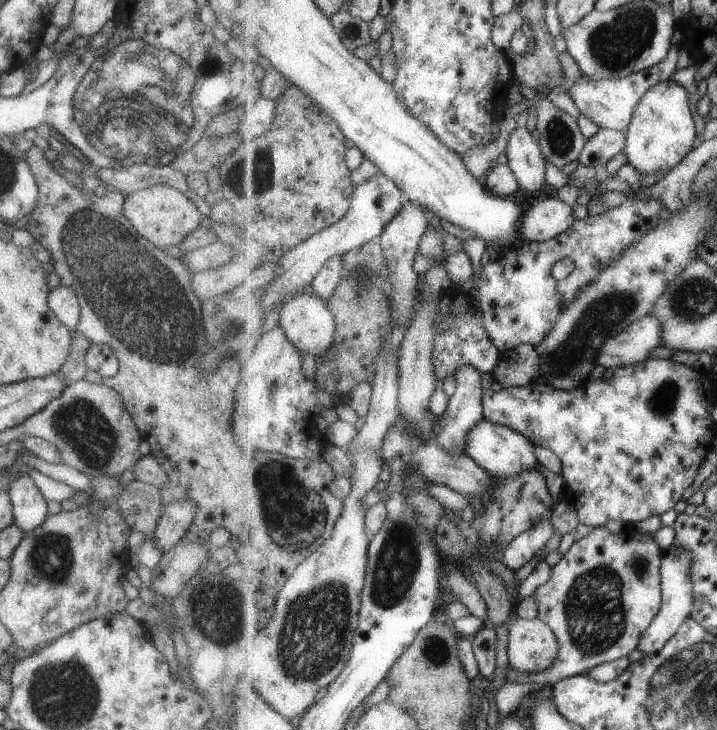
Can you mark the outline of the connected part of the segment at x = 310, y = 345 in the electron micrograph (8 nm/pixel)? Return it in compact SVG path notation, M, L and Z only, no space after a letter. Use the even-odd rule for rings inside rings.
M299 294L289 299L278 310L273 321L281 325L287 338L305 354L315 359L322 357L334 345L336 340L336 318L328 306L328 302L315 294Z

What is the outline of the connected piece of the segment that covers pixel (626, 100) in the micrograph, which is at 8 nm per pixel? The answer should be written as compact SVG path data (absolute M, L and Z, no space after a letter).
M681 44L673 45L665 60L662 60L658 65L652 66L650 69L640 70L621 80L603 79L597 81L582 74L581 78L569 89L569 95L580 109L580 112L589 116L595 124L599 124L599 128L627 132L638 102L653 86L671 80L671 74L678 70L677 58L681 47Z

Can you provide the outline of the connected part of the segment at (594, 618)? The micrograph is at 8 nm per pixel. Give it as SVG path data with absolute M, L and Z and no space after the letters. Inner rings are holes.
M594 527L593 530L585 537L575 541L570 549L563 555L563 560L551 568L551 576L548 581L541 585L535 592L535 600L539 602L539 619L546 622L551 630L555 631L555 636L559 641L559 654L554 665L547 670L543 670L538 673L526 673L521 670L515 670L510 664L506 668L505 681L521 682L521 683L536 683L542 686L557 684L560 680L565 680L570 676L575 676L577 673L584 674L589 673L590 670L597 668L600 664L619 660L620 658L628 657L633 650L636 650L639 643L642 641L643 635L646 630L650 628L651 623L656 619L659 611L662 609L662 560L665 550L661 549L661 546L657 544L657 540L653 538L652 533L637 532L636 529L628 528L621 532L611 532L607 528Z

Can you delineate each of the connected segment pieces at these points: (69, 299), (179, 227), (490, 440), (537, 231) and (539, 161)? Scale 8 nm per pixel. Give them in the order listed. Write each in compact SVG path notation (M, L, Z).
M59 285L49 291L47 308L53 312L71 332L76 331L79 320L79 303L75 291L68 286Z
M151 185L125 195L122 211L123 216L140 237L162 250L169 246L176 246L179 250L183 250L181 247L183 238L205 222L190 195L184 195L167 185Z
M483 418L483 422L479 420L479 424L471 428L470 436L467 436L465 452L481 468L485 468L496 478L503 478L503 476L517 476L527 470L537 469L537 466L541 464L538 454L535 452L535 446L536 444L531 442L530 438L525 438L519 431Z
M552 193L546 199L535 202L525 212L520 240L547 242L569 230L575 221L575 207Z
M526 127L515 128L509 138L506 155L509 156L508 165L515 172L520 188L533 194L548 184L545 180L546 156L542 146Z

